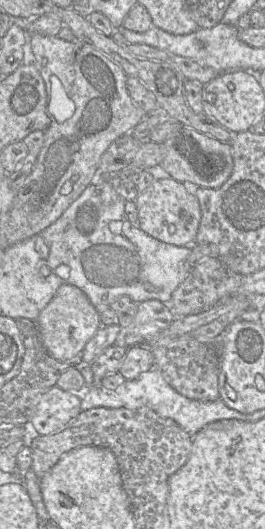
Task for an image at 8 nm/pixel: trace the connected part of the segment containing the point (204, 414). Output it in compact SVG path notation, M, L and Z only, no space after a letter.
M152 368L137 378L126 380L114 390L107 390L101 386L92 385L87 387L81 394L81 410L89 410L97 407L138 409L143 406L149 407L163 418L174 420L190 436L194 436L206 425L220 420L247 419L244 413L227 407L219 398L214 401L201 401L189 399L179 394L163 378L157 368Z

